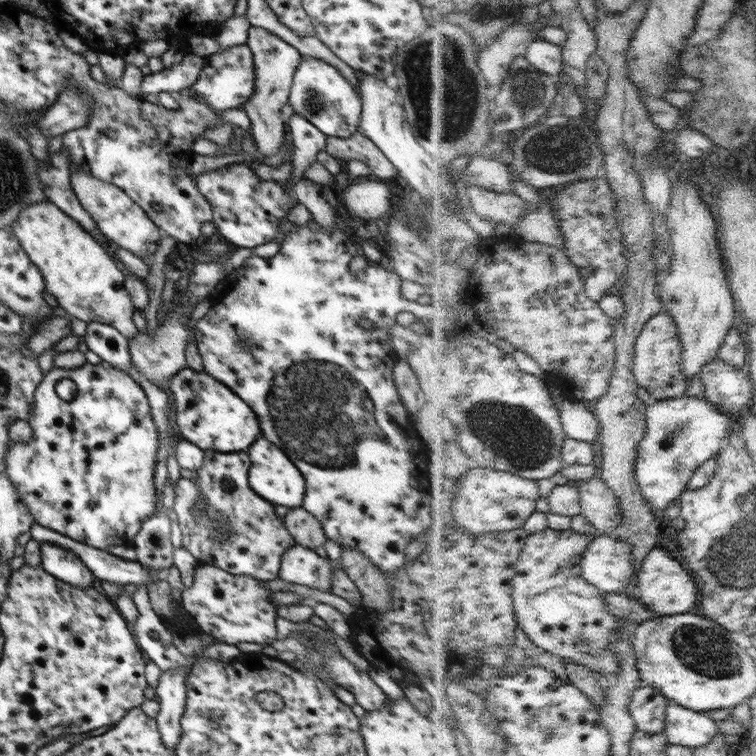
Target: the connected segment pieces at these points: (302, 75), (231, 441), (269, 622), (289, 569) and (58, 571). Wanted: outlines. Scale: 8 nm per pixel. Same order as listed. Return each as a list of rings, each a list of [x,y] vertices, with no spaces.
[[[303,56],[294,73],[288,103],[296,114],[306,118],[327,136],[347,139],[360,130],[361,98],[340,71],[324,60]]]
[[[186,366],[171,376],[170,389],[167,391],[170,401],[176,406],[178,434],[202,450],[220,450],[221,453],[248,450],[256,438],[262,436],[252,408],[205,371],[196,371]]]
[[[199,563],[193,573],[192,586],[181,592],[181,606],[185,612],[192,616],[197,627],[204,633],[211,635],[216,641],[224,644],[238,646],[241,642],[255,642],[255,644],[272,644],[278,639],[276,614],[277,606],[269,597],[270,589],[264,587],[257,578],[248,575],[233,575],[214,565]]]
[[[296,544],[282,554],[279,578],[330,592],[335,563],[320,557],[313,549]]]
[[[42,543],[40,555],[35,558],[41,567],[66,584],[85,588],[96,581],[92,571],[71,550],[55,544]]]

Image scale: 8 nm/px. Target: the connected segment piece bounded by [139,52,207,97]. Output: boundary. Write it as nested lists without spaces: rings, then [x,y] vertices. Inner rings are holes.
[[[188,52],[179,64],[173,64],[170,69],[163,69],[158,73],[152,72],[150,75],[144,76],[139,96],[142,97],[145,94],[160,95],[161,92],[169,92],[175,95],[179,91],[192,86],[196,82],[194,80],[196,68],[200,70],[206,60],[206,57]]]

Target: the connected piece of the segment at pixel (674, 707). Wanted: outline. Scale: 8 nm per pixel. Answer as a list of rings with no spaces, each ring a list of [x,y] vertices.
[[[672,701],[667,708],[667,733],[671,744],[696,749],[708,746],[719,736],[720,722],[704,712]]]

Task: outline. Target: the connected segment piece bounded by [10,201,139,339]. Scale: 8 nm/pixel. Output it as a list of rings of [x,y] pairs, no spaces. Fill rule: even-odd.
[[[51,201],[38,202],[38,204],[22,210],[18,220],[10,226],[10,229],[30,260],[40,269],[40,274],[44,278],[44,286],[46,286],[44,290],[56,298],[59,306],[64,308],[67,314],[71,314],[87,323],[102,322],[102,324],[113,326],[127,339],[135,337],[139,333],[138,328],[132,321],[136,308],[124,286],[126,276],[114,263],[110,251],[77,221],[59,210],[58,206],[55,206]]]

